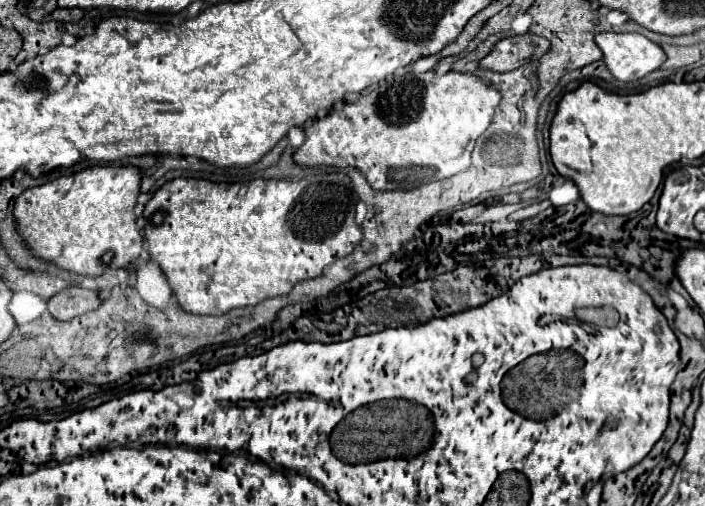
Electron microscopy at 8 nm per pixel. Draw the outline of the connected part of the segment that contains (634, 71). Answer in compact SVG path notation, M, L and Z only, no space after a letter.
M599 33L595 43L603 51L603 63L619 81L635 81L659 69L667 55L661 45L639 33Z

